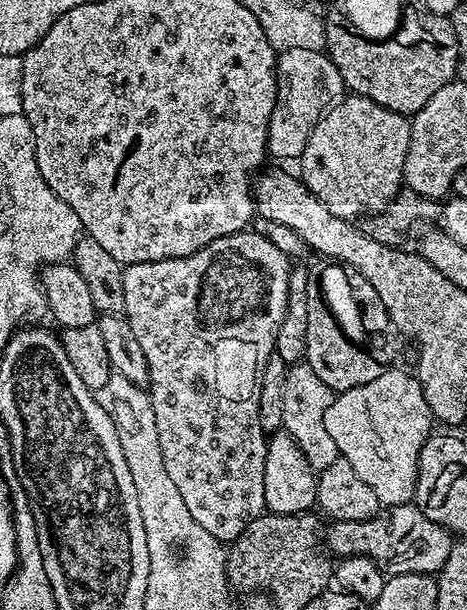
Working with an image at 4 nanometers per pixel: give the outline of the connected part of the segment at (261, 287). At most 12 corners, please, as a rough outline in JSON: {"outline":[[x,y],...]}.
{"outline":[[247,228],[125,267],[164,468],[229,544],[266,510],[291,259]]}

